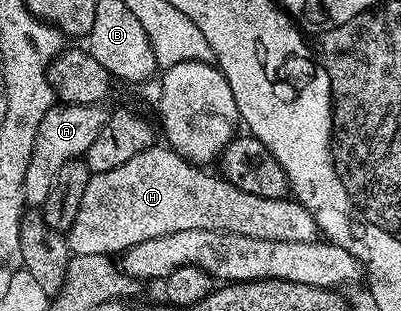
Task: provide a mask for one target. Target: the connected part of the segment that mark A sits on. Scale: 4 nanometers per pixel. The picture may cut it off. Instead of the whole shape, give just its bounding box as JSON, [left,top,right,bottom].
[22,104,108,208]

